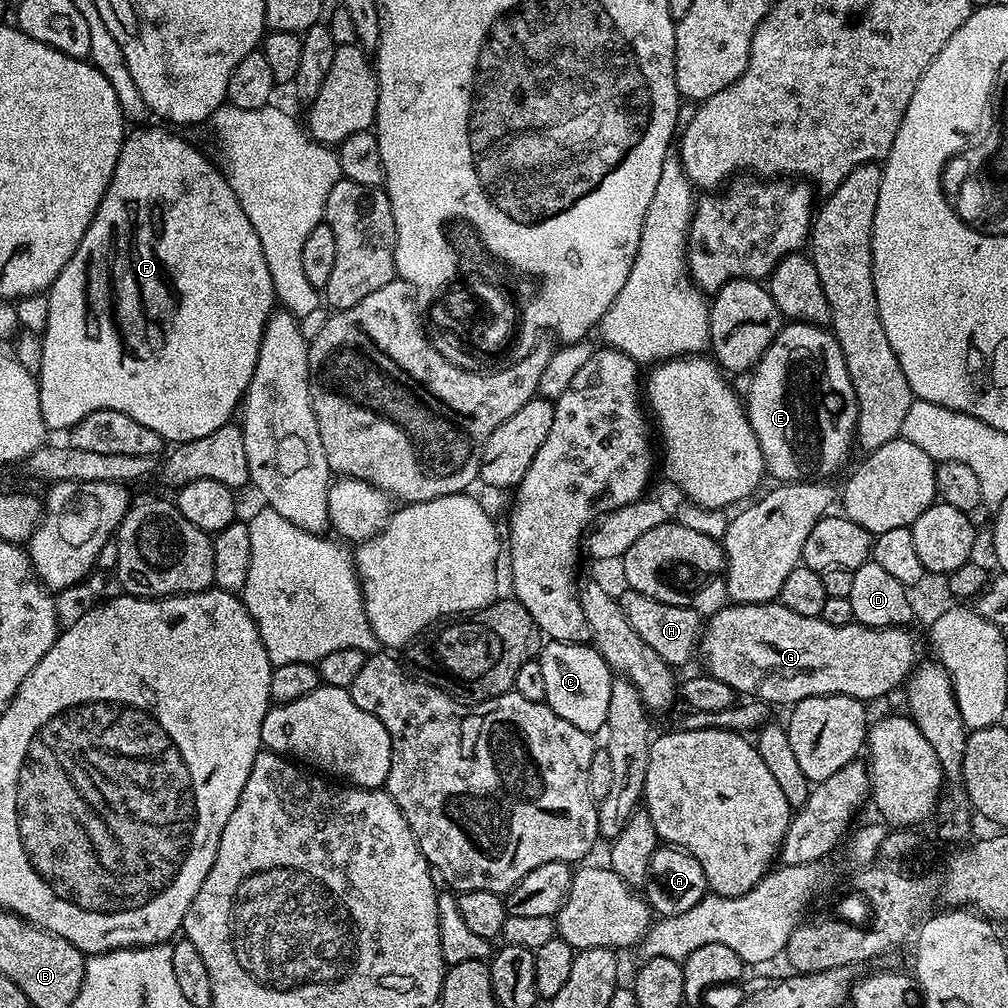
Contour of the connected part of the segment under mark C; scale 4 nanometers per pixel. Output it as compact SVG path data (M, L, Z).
M553 640L545 643L538 657L546 681L546 702L570 726L589 734L603 729L608 723L610 686L614 673L595 647L584 642Z

